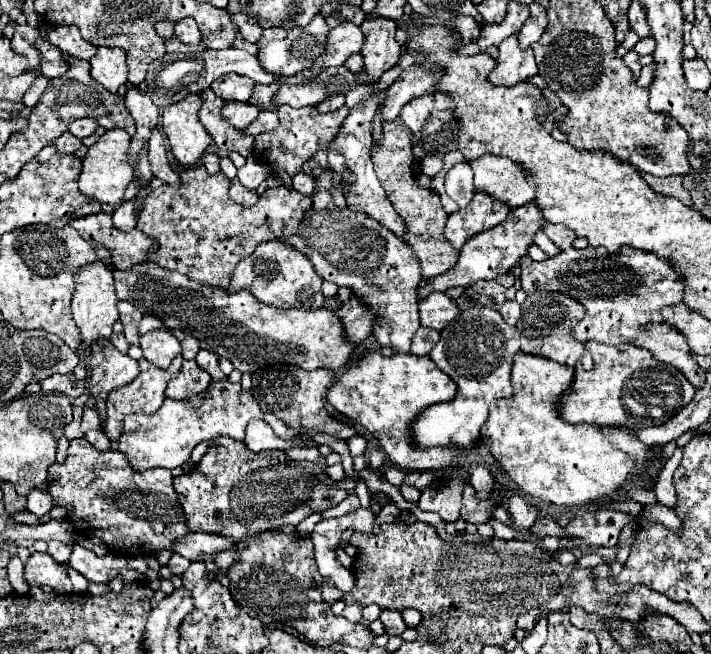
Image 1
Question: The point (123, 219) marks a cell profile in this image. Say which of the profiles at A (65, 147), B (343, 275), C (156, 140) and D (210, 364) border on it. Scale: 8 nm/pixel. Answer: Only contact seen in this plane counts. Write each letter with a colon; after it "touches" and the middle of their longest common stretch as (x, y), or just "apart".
A: apart
B: touches (137, 219)
C: apart
D: apart

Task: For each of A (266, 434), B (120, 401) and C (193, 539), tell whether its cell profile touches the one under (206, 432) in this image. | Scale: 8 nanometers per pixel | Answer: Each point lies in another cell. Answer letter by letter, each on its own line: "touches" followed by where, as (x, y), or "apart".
A: touches (247, 424)
B: touches (138, 412)
C: apart

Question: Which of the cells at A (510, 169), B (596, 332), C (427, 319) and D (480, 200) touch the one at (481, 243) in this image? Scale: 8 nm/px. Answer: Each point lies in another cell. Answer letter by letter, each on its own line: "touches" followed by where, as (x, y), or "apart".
A: touches (522, 205)
B: touches (521, 256)
C: touches (431, 292)
D: touches (485, 230)

